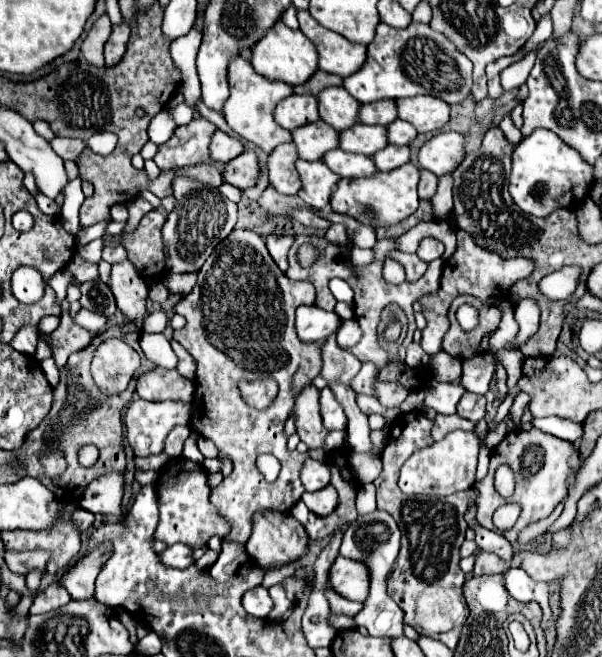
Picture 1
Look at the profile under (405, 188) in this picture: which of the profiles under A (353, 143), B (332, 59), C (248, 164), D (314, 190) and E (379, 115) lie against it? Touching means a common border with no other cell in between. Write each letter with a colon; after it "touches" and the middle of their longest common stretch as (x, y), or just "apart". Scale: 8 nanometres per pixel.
A: apart
B: apart
C: apart
D: touches (333, 192)
E: apart

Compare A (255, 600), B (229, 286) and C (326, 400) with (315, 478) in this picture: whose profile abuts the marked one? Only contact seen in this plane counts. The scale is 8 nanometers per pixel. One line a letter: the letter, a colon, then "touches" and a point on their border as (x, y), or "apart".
A: apart
B: touches (300, 475)
C: apart

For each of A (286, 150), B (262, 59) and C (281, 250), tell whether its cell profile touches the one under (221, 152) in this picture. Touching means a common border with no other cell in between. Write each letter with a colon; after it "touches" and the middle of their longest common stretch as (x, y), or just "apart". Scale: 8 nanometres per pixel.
A: apart
B: apart
C: apart

